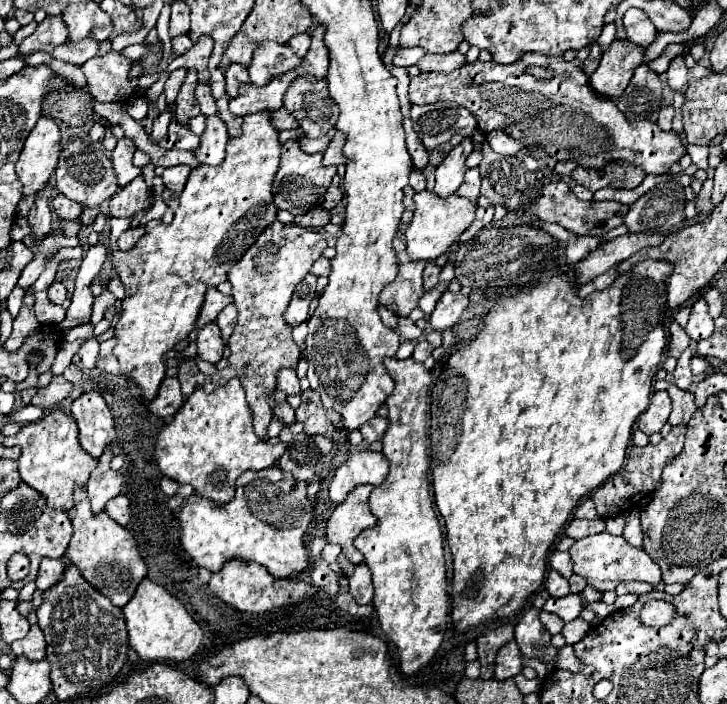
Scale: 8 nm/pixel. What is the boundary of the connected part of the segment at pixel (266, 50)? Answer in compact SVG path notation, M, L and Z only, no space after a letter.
M265 41L257 45L251 63L247 65L249 79L253 85L265 85L271 77L281 75L299 67L301 59L291 51L289 45Z

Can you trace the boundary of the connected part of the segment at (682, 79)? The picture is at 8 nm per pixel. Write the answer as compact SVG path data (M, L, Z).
M683 55L671 59L667 69L667 83L673 91L685 91L687 89L687 67L683 63Z

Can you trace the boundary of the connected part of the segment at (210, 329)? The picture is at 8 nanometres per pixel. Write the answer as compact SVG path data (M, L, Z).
M209 323L205 327L199 329L197 335L197 353L201 359L209 361L209 363L217 363L223 355L223 339L221 339L221 329L215 323Z

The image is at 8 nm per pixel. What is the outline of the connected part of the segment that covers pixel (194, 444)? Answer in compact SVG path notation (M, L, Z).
M233 377L227 385L217 387L215 391L207 393L203 387L197 387L193 395L183 403L183 407L173 415L173 421L167 423L155 443L155 459L161 469L161 473L169 479L175 479L177 483L189 483L195 487L195 493L201 497L207 497L217 503L227 503L235 495L235 479L243 471L261 471L277 463L277 459L283 455L285 443L267 445L265 441L259 441L259 437L253 433L251 427L251 415L245 401L245 389L237 377Z

